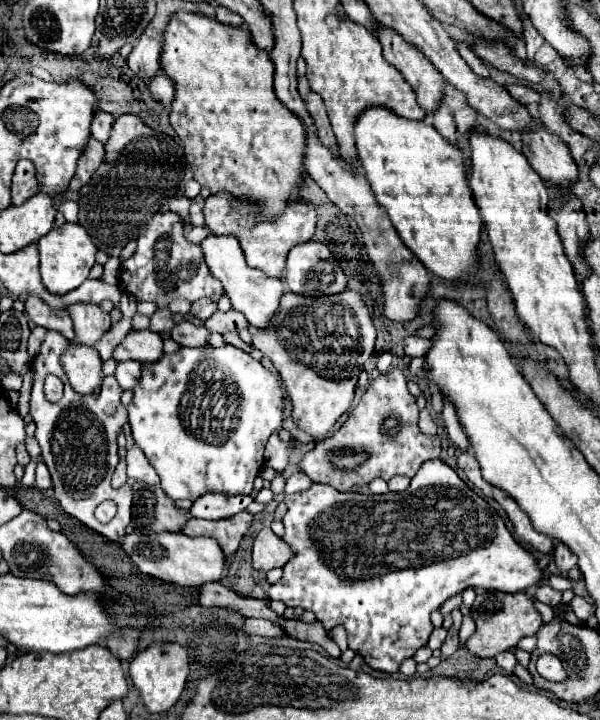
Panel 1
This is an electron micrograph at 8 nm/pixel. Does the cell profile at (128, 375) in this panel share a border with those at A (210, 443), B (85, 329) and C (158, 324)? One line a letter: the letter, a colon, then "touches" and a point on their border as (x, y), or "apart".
A: touches (139, 377)
B: apart
C: apart

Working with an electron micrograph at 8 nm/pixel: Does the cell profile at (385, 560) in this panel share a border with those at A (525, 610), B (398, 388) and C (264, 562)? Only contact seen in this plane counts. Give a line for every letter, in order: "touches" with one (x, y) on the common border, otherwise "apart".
A: touches (503, 591)
B: touches (333, 487)
C: touches (293, 550)

